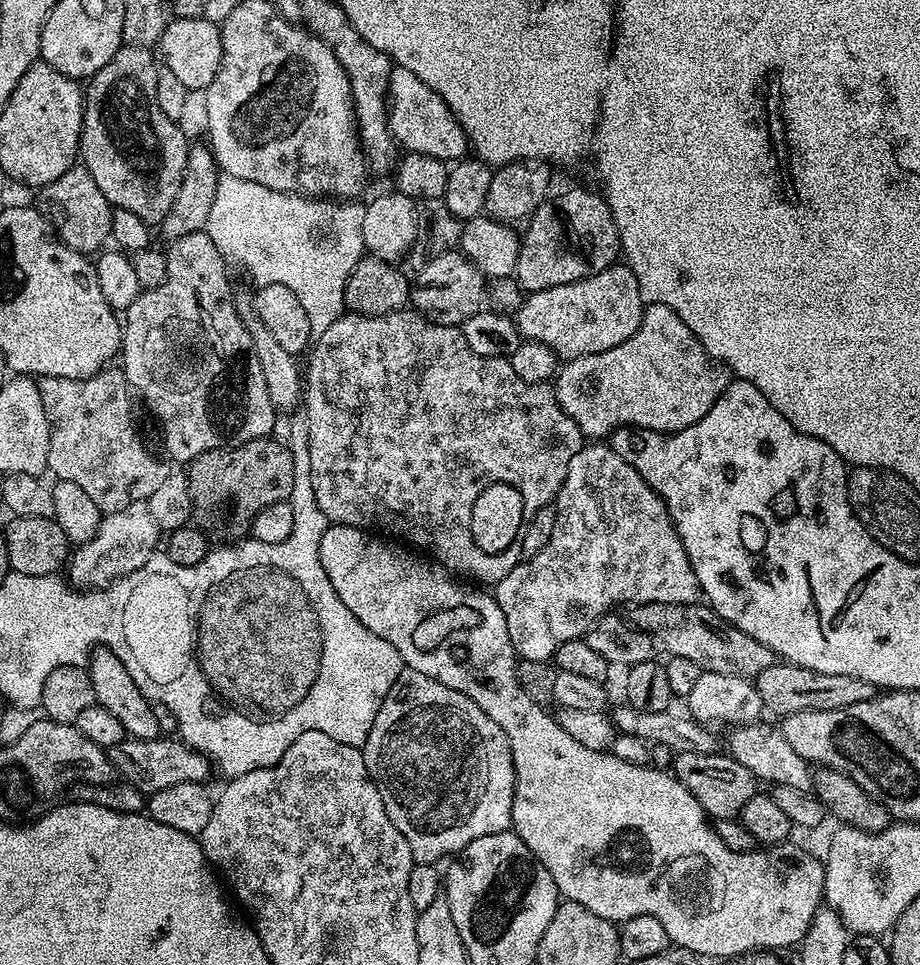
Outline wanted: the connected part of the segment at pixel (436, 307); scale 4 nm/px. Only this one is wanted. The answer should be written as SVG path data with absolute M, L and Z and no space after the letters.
M459 250L438 254L419 269L410 288L410 300L415 311L435 324L461 325L466 318L485 307L486 277Z

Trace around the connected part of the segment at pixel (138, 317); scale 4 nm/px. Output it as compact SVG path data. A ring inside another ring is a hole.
M205 231L186 234L186 238L178 238L171 241L166 248L166 278L158 286L145 288L141 291L134 302L130 302L128 308L122 312L122 371L129 385L137 393L148 399L148 404L152 407L154 415L160 419L160 424L164 427L164 448L176 460L191 462L196 460L202 454L210 450L219 448L233 448L239 444L245 444L251 440L263 440L271 437L276 428L276 419L278 413L276 407L270 402L270 394L266 391L266 378L262 375L262 366L258 363L258 354L254 354L254 342L246 330L243 318L238 314L236 309L236 300L232 296L232 284L228 281L229 265L226 263L224 256L218 254L218 246L214 246ZM200 308L212 308L212 328L204 324L200 317Z

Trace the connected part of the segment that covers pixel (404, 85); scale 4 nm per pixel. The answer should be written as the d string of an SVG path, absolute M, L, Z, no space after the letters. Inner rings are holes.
M393 67L388 79L388 103L392 139L405 153L426 154L445 162L461 161L469 155L469 135L456 120L453 105L422 82L413 71Z

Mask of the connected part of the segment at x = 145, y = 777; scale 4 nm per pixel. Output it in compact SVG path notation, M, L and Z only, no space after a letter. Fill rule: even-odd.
M126 738L122 742L118 742L113 748L107 749L110 762L116 767L117 773L127 783L133 784L139 792L151 794L158 790L166 790L166 786L178 786L178 782L194 782L199 784L207 781L208 775L213 775L214 768L210 763L209 757L204 753L196 751L183 740L179 738L161 738L159 740L133 740Z

